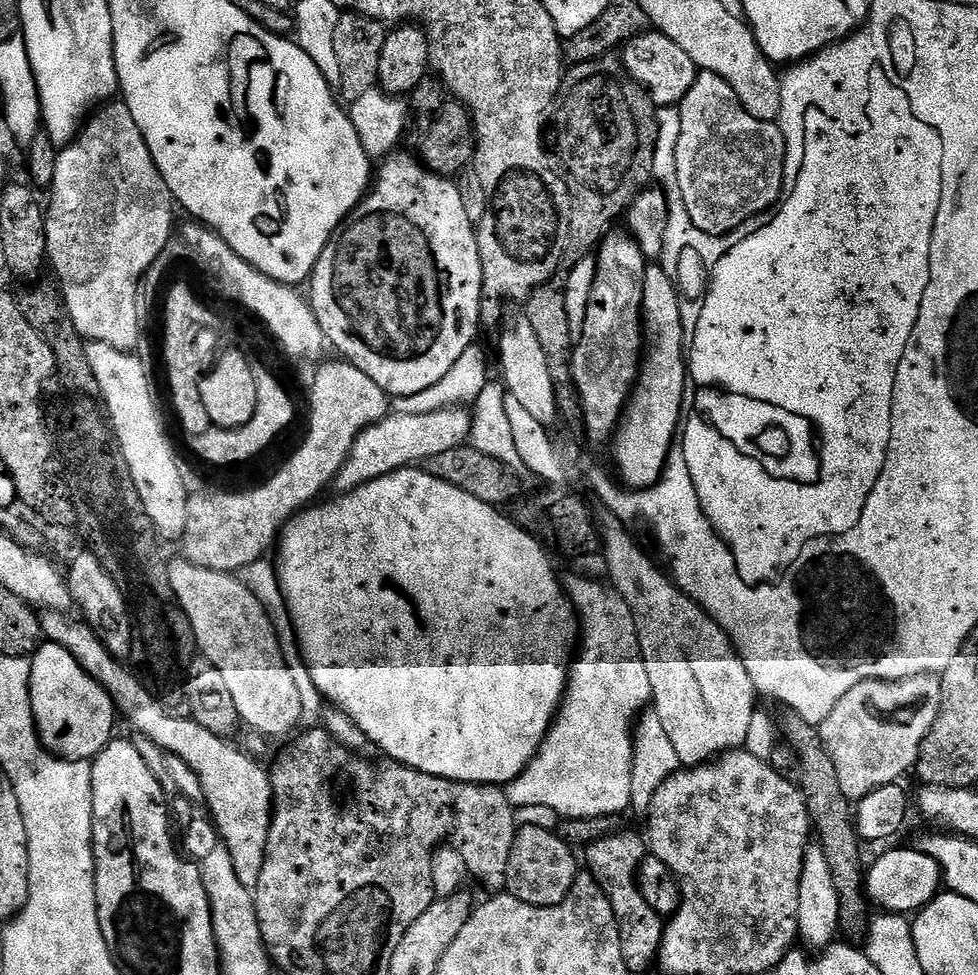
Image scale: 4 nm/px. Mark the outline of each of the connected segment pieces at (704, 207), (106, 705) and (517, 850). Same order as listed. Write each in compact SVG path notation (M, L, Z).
M703 70L697 71L696 81L680 101L678 109L681 118L677 144L678 183L694 226L711 236L725 236L738 226L755 221L759 212L767 213L781 199L784 155L790 152L779 123L751 116L726 81L718 78L718 74Z
M41 643L30 659L29 696L41 744L61 760L92 760L114 738L118 713L112 697L62 646Z
M526 825L517 827L516 837L510 850L510 862L506 866L506 892L507 895L518 898L522 902L530 902L530 906L558 906L570 894L578 875L576 856L573 849L555 831L538 829L536 826Z

